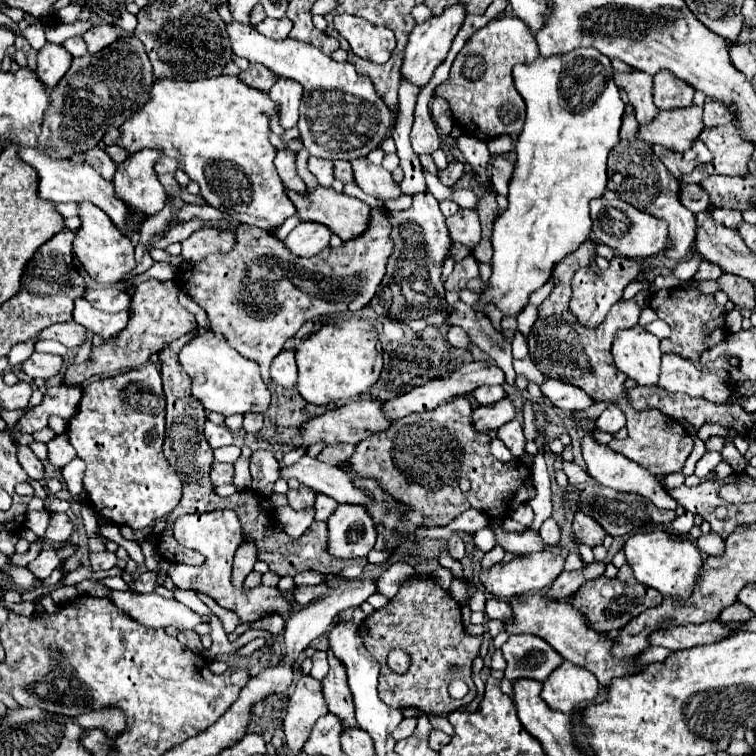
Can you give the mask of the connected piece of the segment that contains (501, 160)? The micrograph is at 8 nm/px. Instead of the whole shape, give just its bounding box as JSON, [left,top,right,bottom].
[492,155,514,195]

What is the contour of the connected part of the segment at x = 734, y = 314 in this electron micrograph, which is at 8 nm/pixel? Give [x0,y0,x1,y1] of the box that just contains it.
[726,309,742,333]

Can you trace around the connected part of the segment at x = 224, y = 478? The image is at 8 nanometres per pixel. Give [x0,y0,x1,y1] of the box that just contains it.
[210,461,234,485]

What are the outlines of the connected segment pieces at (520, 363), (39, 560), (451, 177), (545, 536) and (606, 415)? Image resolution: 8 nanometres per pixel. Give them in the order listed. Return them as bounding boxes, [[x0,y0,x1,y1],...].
[[513,357,546,385],[28,547,60,579],[438,163,464,187],[540,517,560,545],[596,405,626,433]]

